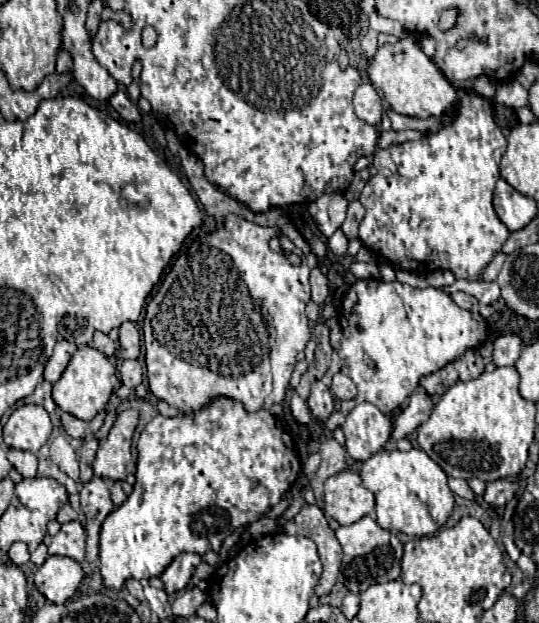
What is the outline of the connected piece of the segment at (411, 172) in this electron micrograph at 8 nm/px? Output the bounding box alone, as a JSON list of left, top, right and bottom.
[359,93,509,279]

